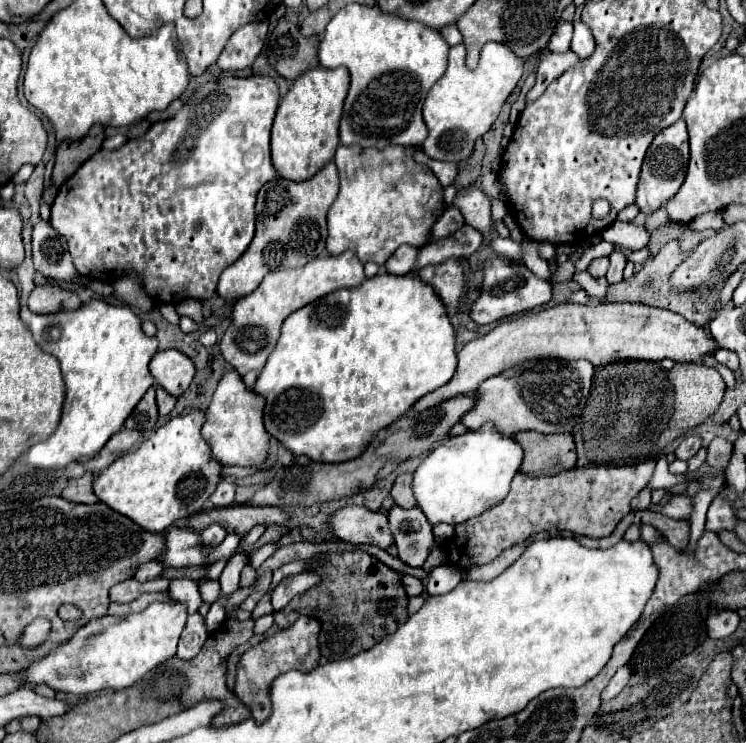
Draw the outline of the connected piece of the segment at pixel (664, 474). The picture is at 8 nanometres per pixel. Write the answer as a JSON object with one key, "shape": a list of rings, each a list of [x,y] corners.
{"shape":[[[663,455],[659,461],[657,461],[657,467],[655,467],[655,475],[653,479],[649,481],[649,489],[667,489],[667,487],[673,487],[677,483],[683,483],[683,475],[681,477],[675,477],[667,471],[667,459]]]}

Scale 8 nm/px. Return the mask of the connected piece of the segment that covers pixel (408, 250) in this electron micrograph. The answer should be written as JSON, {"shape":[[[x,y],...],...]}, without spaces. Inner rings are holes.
{"shape":[[[411,245],[399,247],[399,249],[387,259],[387,263],[385,263],[387,271],[393,273],[393,275],[405,275],[405,273],[409,273],[409,271],[415,267],[417,253],[419,253],[419,249],[417,249],[417,247],[411,247]]]}

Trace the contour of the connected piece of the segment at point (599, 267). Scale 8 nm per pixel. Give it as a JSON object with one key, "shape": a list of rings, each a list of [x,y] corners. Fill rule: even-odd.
{"shape":[[[599,257],[599,259],[591,261],[591,265],[589,265],[587,271],[591,273],[593,279],[599,279],[599,277],[605,277],[607,267],[609,267],[609,259],[607,259],[607,257]]]}

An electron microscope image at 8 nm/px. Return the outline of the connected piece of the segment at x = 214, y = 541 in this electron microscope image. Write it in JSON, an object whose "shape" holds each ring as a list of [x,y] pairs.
{"shape":[[[218,523],[210,525],[205,531],[201,531],[203,545],[219,545],[227,537],[227,531]]]}

